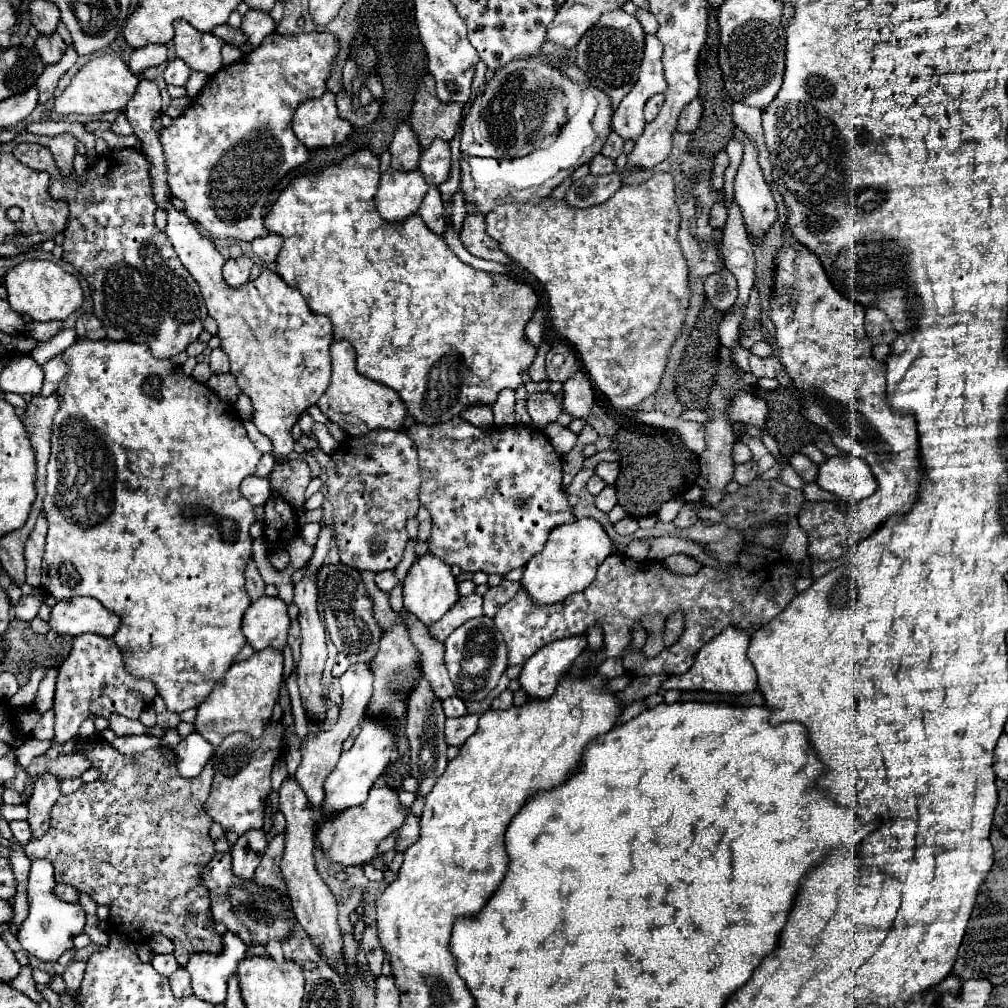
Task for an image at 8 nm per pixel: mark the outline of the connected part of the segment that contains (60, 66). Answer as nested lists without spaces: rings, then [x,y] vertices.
[[[68,46],[68,50],[64,52],[64,56],[62,56],[62,60],[60,60],[58,64],[46,66],[44,74],[42,74],[42,76],[38,78],[38,82],[36,82],[38,92],[40,92],[40,104],[48,102],[48,100],[54,96],[58,80],[60,80],[60,78],[70,70],[70,68],[72,68],[72,64],[76,62],[76,58],[78,58],[76,50],[74,50],[72,46]]]

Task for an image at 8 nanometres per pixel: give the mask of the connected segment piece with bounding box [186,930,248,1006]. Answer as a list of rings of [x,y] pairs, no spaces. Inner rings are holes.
[[[224,934],[222,954],[192,954],[186,970],[192,976],[194,994],[210,1004],[222,1004],[226,1000],[226,982],[236,972],[248,946],[238,934]]]

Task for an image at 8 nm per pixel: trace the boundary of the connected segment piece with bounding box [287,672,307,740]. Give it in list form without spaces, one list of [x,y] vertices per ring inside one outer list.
[[[293,672],[287,680],[292,713],[295,720],[295,728],[298,737],[303,740],[307,733],[307,722],[305,712],[302,707],[300,691],[297,684],[297,673]]]

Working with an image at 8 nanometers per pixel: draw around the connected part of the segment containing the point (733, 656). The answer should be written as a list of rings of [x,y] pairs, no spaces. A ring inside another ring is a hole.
[[[726,628],[722,634],[712,638],[712,642],[708,642],[696,654],[694,666],[686,674],[670,676],[662,684],[662,688],[664,690],[720,692],[720,694],[746,694],[746,692],[758,690],[756,670],[746,656],[748,644],[750,644],[750,638],[746,632],[736,630],[736,628]]]

